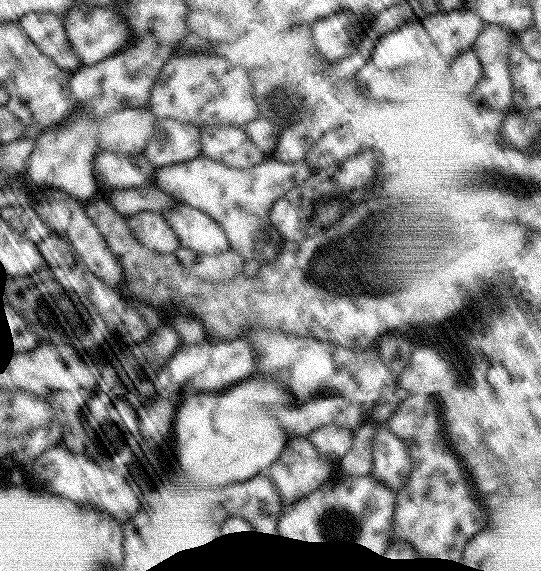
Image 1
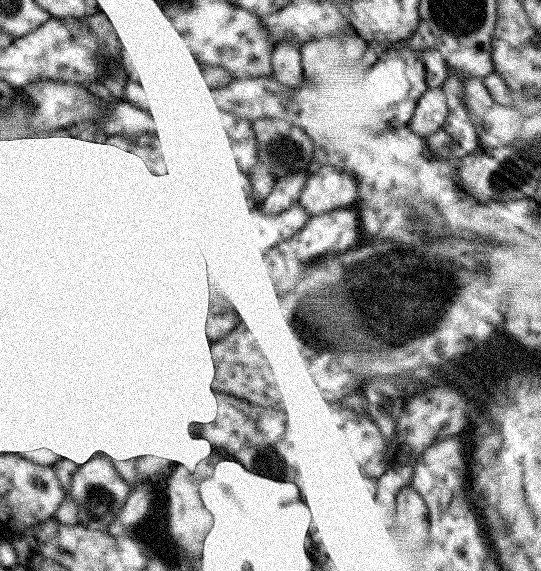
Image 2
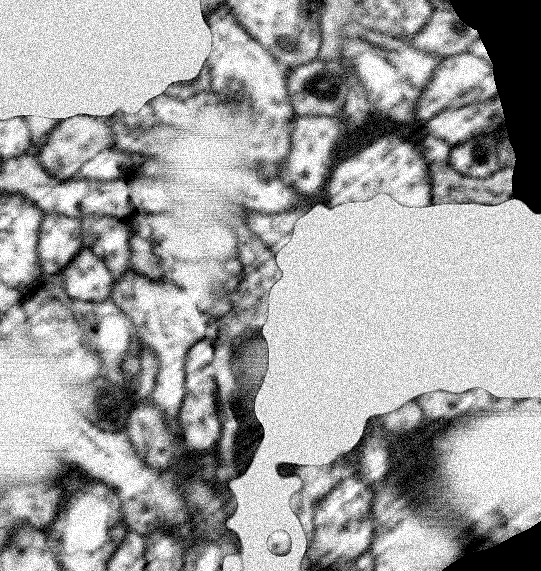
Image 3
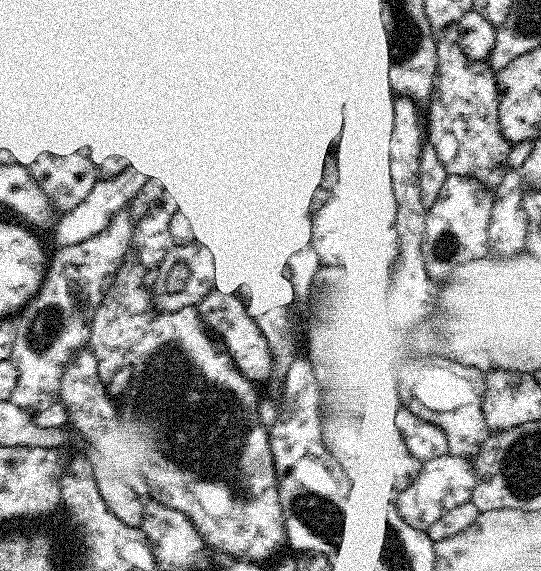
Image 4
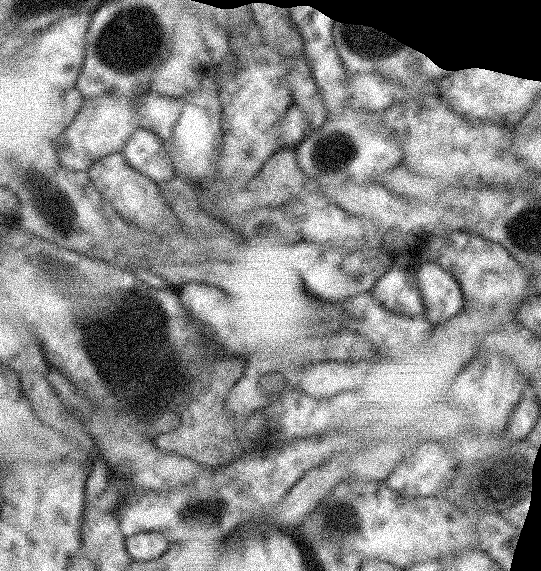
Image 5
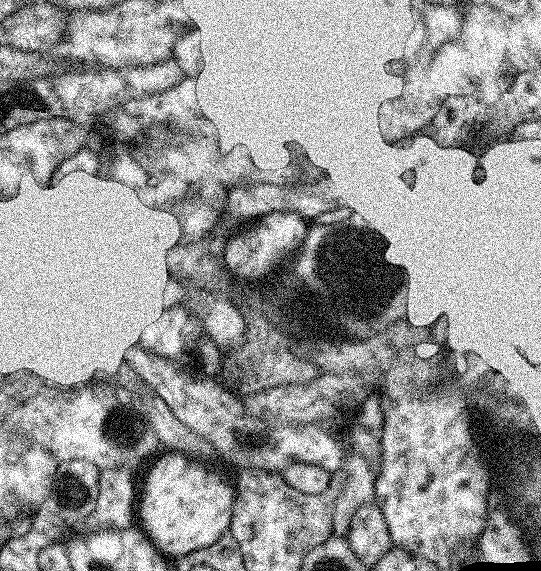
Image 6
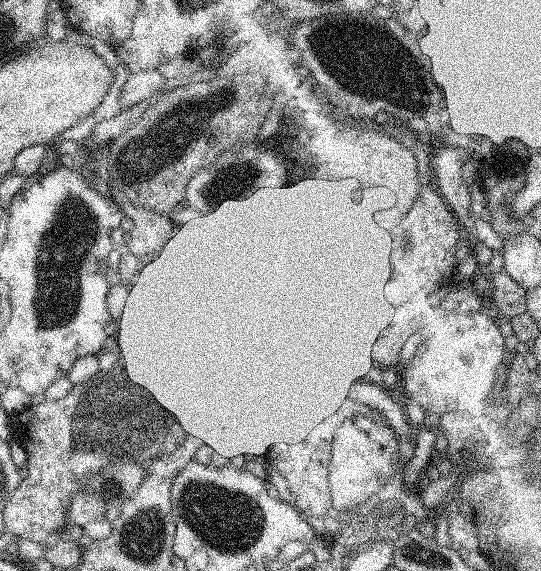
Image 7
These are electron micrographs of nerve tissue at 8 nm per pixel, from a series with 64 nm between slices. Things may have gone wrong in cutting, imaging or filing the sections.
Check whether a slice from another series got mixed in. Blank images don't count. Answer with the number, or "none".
7

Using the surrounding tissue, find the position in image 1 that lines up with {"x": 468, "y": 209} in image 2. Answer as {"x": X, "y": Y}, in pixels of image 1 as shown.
{"x": 492, "y": 172}

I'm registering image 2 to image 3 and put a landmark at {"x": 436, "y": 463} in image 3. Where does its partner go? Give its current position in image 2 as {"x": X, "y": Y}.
{"x": 517, "y": 422}

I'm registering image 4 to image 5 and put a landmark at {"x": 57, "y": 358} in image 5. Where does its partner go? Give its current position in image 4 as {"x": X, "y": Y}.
{"x": 166, "y": 493}

